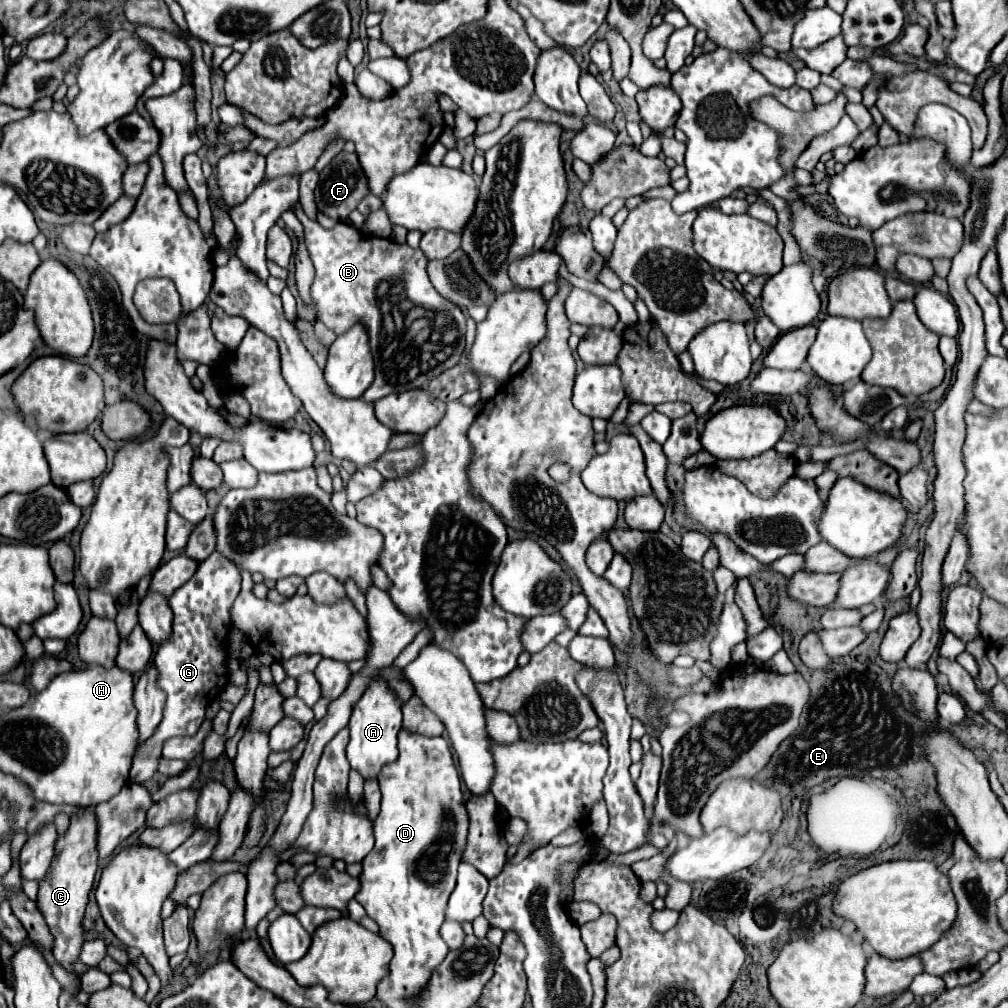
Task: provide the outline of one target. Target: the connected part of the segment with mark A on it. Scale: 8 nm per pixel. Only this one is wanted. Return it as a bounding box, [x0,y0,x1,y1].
[346,681,402,781]

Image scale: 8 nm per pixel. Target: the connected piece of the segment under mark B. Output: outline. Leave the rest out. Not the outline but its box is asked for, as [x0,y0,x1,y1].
[292,203,466,403]

